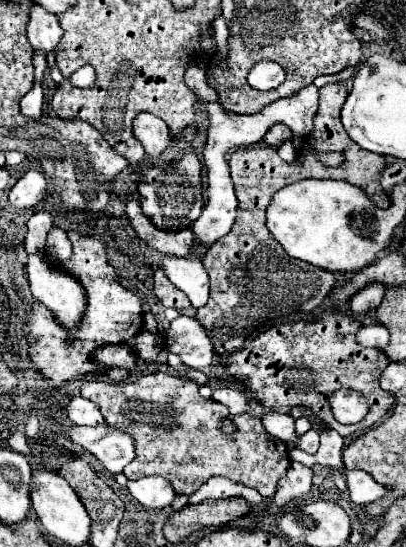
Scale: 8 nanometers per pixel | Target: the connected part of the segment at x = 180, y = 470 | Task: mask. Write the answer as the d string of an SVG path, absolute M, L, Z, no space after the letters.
M153 373L153 375L141 375L135 381L123 381L123 383L105 383L105 381L89 381L83 383L81 395L89 401L93 401L99 407L105 422L119 431L125 431L135 439L135 459L131 465L123 469L127 479L141 479L147 475L161 475L165 477L177 495L193 495L203 483L205 477L223 475L235 483L241 483L245 487L257 489L263 497L271 497L275 493L275 487L279 479L287 475L289 469L289 455L283 441L269 437L261 423L261 403L253 397L249 389L247 397L251 399L251 411L235 417L237 433L227 437L219 431L219 421L229 415L229 409L213 399L203 399L199 395L199 385L195 381L189 381L185 377L173 377L167 373Z

